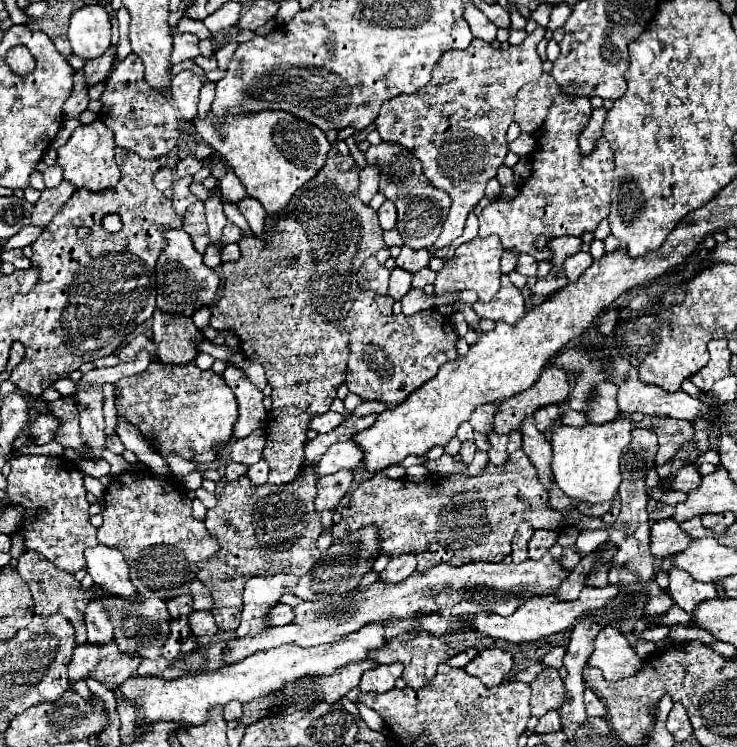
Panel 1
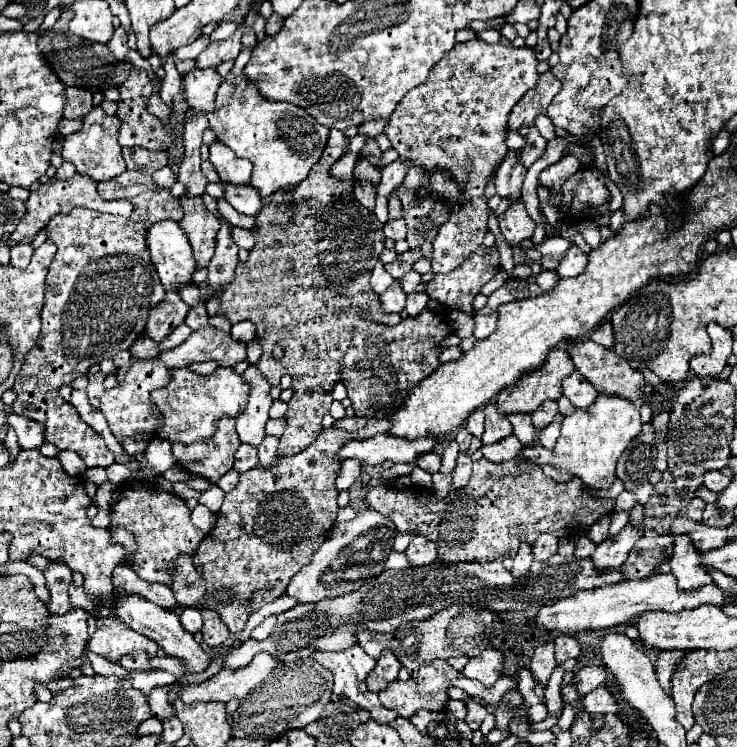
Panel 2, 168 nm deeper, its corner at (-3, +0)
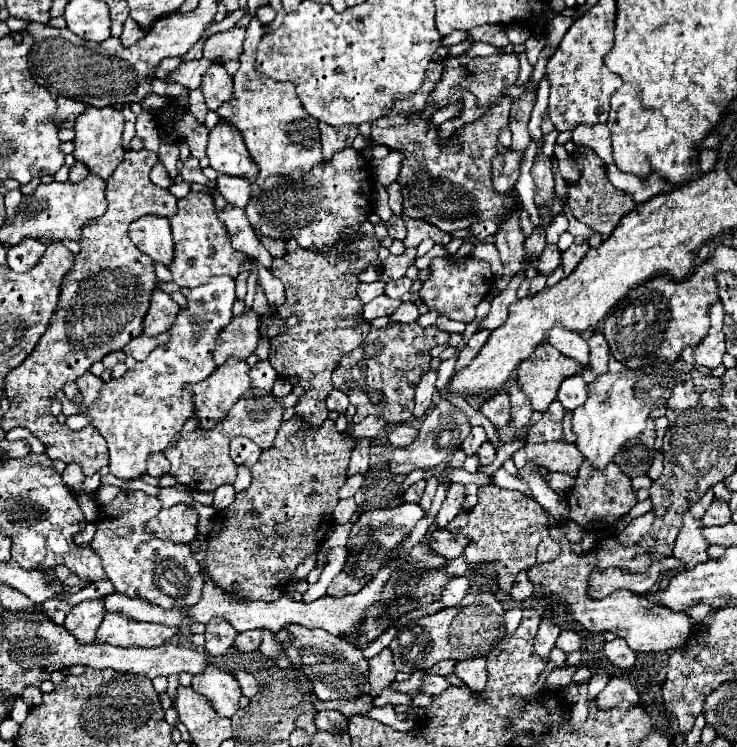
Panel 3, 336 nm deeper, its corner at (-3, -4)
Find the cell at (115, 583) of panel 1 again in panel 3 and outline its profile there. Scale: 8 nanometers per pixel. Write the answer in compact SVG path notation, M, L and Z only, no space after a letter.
M208 663L202 673L192 677L194 691L208 697L220 717L232 717L238 711L238 699L242 697L240 685L234 675Z

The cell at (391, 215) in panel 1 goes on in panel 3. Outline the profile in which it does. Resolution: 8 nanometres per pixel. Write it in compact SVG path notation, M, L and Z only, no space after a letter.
M394 181L388 189L388 195L390 195L390 207L396 215L402 215L402 187L398 181Z

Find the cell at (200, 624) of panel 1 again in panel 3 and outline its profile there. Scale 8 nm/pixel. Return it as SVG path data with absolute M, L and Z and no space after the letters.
M210 621L206 625L206 645L204 649L214 655L214 657L220 657L224 655L232 643L234 643L234 637L238 635L236 629L228 623L228 621Z

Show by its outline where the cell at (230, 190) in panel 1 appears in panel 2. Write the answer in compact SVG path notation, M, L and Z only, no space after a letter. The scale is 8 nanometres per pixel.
M214 141L210 145L210 161L216 167L222 183L232 185L250 183L250 171L252 171L250 161L236 157L234 151L226 149L226 145L222 145L220 141Z

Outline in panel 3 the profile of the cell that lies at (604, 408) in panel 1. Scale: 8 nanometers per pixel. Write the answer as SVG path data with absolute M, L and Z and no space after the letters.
M572 375L570 379L564 379L558 389L558 401L564 405L566 411L574 411L580 407L588 397L588 385L582 379L582 375Z

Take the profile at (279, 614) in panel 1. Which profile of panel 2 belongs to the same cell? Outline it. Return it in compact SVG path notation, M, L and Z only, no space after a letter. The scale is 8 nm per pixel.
M276 615L266 617L266 619L252 631L252 637L254 637L254 639L266 639L266 637L270 635L270 631L274 629L274 623L276 623Z

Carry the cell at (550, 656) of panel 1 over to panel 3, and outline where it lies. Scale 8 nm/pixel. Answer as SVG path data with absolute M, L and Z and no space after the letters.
M562 631L558 641L556 641L556 647L562 649L564 653L572 653L572 651L578 651L580 649L580 637L578 633L574 631Z

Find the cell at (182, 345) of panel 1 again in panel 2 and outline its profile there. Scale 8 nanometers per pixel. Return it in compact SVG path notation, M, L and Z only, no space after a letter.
M166 293L164 301L160 301L146 319L146 335L160 343L166 333L170 333L174 327L184 323L184 317L188 313L188 305L180 299L178 293Z

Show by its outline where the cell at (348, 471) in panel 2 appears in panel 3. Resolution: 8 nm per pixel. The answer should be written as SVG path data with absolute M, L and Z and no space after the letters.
M362 439L362 441L352 449L350 467L348 467L348 477L352 477L352 475L366 475L366 471L370 469L368 449L370 449L370 441L368 441L368 439Z

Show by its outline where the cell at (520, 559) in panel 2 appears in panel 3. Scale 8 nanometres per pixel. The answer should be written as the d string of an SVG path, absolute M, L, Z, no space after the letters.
M520 571L520 573L516 575L516 581L514 581L512 591L510 591L512 599L524 601L524 599L532 597L532 593L534 593L534 583L528 579L528 571Z

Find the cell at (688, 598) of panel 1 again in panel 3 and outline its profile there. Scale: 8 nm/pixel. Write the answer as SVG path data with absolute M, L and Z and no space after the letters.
M684 513L684 525L674 543L674 559L678 559L686 569L692 569L698 563L708 561L706 539L702 537L702 521L694 519L690 513Z

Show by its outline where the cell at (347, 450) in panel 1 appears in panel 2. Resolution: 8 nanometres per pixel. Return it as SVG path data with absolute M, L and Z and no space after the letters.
M380 433L364 441L350 441L340 449L340 459L360 459L368 465L382 465L384 461L394 463L414 463L416 457L434 451L438 447L438 437L418 437L414 441L402 441L390 433Z

